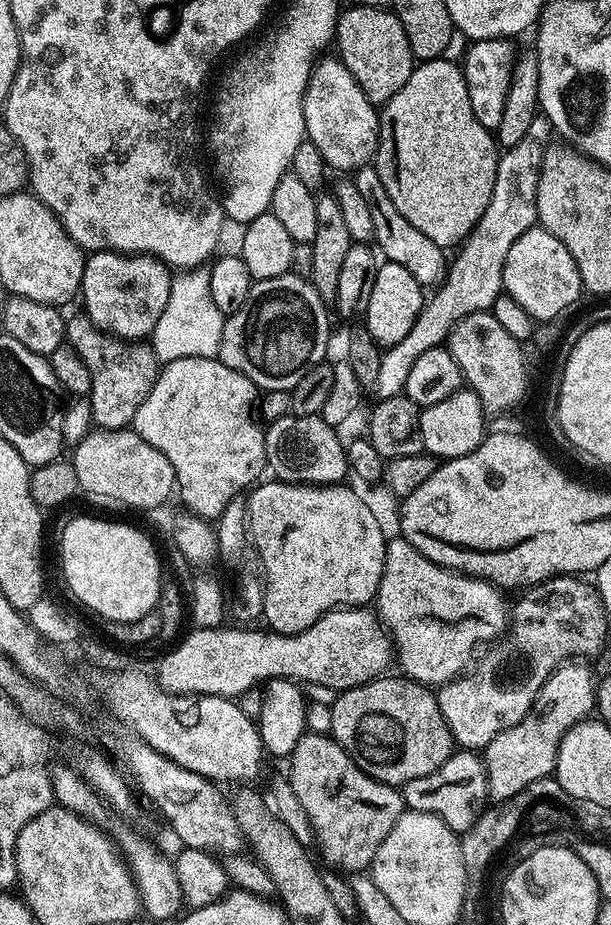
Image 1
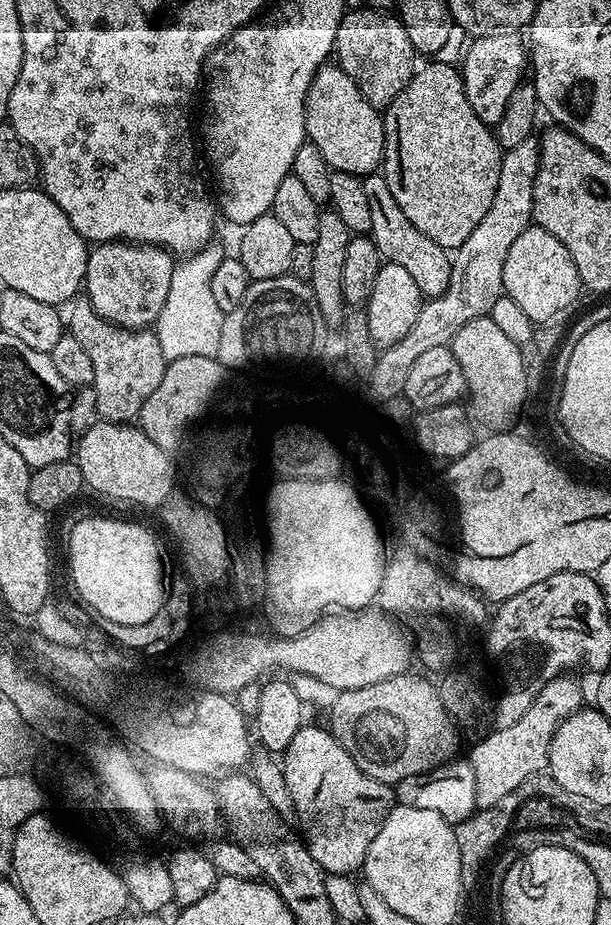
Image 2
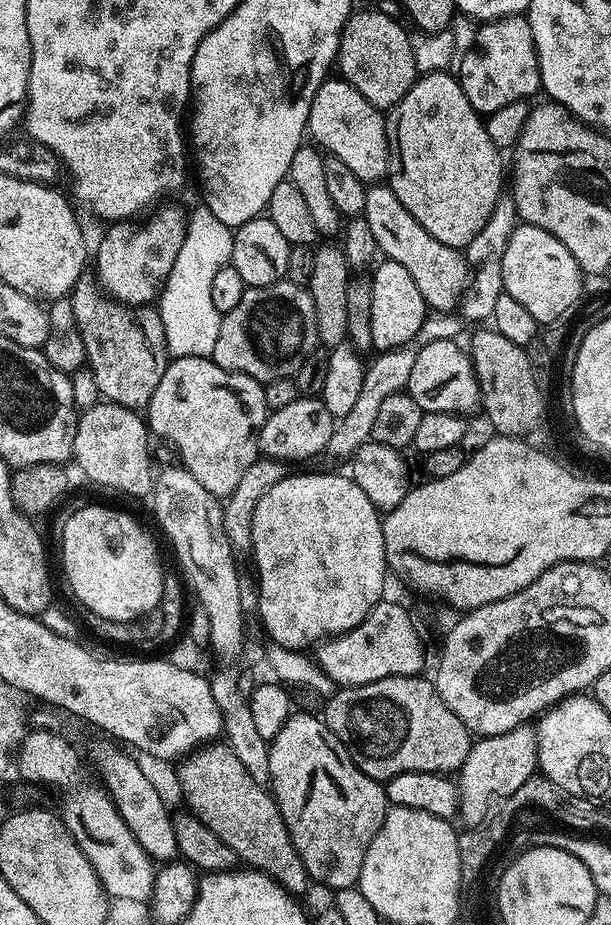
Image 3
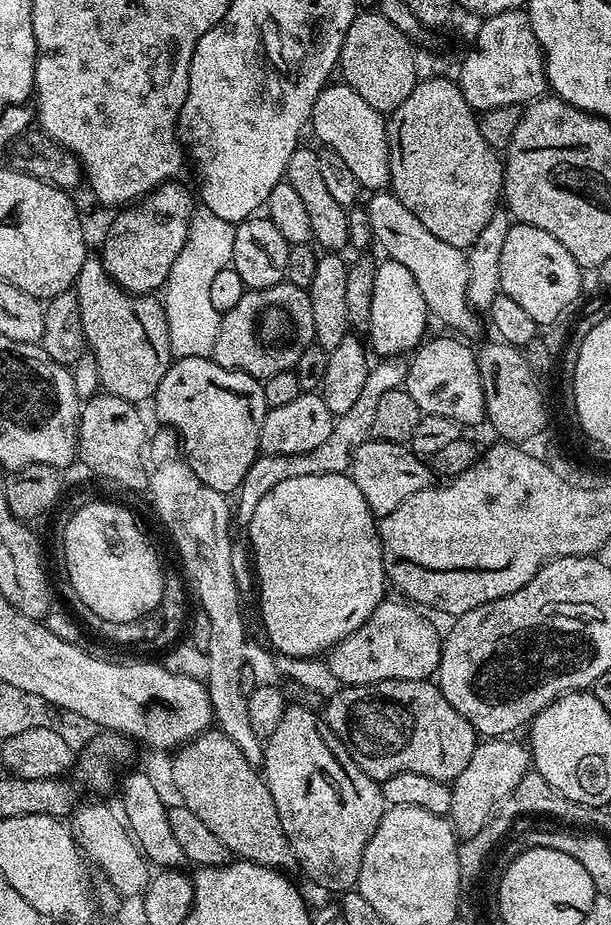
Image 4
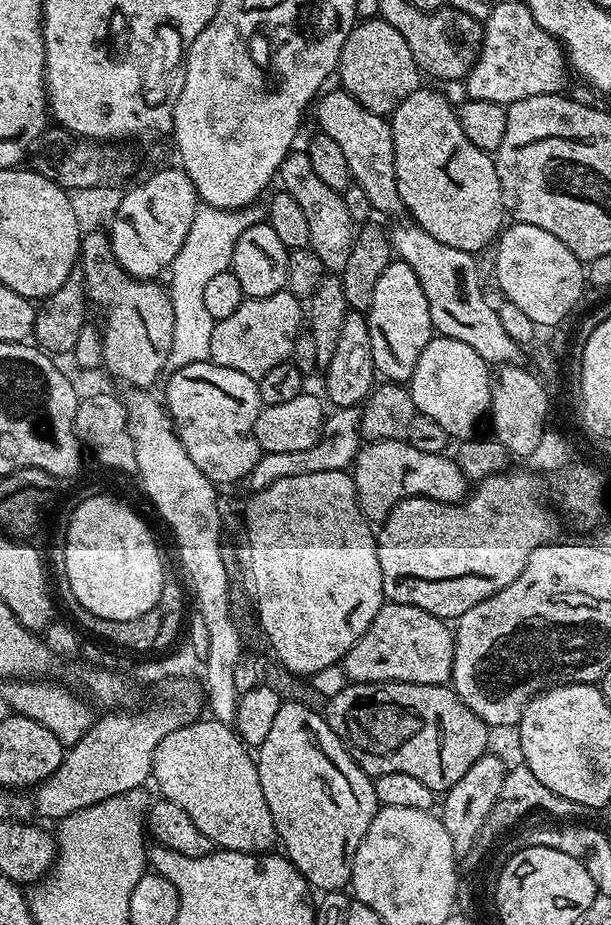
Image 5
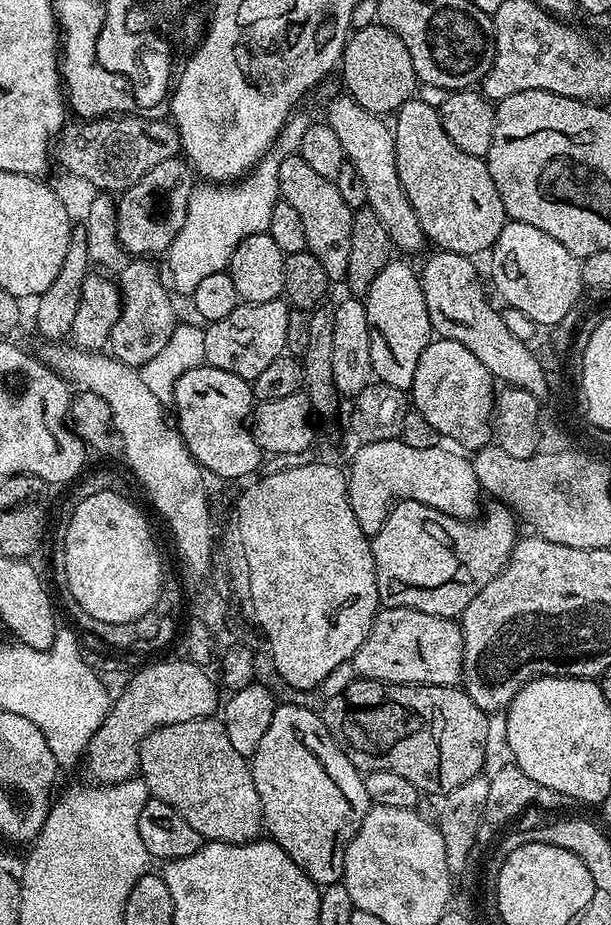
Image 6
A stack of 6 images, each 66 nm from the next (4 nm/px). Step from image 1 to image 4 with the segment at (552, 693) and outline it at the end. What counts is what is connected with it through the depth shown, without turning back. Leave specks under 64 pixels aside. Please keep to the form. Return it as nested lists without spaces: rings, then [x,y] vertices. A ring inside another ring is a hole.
[[[488,738],[477,743],[474,754],[470,754],[470,762],[466,762],[466,770],[462,770],[462,774],[458,774],[458,778],[451,781],[450,819],[457,837],[467,838],[478,834],[478,830],[482,830],[482,826],[488,823],[492,813],[495,812],[496,805],[512,793],[514,786],[518,786],[518,782],[522,782],[522,778],[530,770],[529,749],[523,743],[520,745],[518,741],[512,739],[516,738]]]

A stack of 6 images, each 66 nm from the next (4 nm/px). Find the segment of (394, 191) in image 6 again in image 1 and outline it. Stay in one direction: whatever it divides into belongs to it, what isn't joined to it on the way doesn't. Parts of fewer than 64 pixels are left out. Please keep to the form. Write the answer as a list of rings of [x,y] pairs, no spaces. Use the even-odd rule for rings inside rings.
[[[320,58],[312,65],[312,73],[304,91],[304,131],[307,139],[312,140],[314,146],[318,146],[318,154],[322,154],[329,169],[337,168],[344,172],[340,174],[352,174],[357,168],[373,163],[380,141],[380,114],[377,105],[371,104],[366,94],[362,94],[362,86],[354,82],[354,74],[350,74],[350,70],[346,70],[346,66],[338,58]]]

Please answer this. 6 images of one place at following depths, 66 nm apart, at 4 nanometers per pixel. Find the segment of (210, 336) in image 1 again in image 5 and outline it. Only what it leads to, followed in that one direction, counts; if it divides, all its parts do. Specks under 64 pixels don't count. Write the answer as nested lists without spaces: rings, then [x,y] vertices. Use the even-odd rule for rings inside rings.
[[[205,204],[196,210],[193,225],[190,226],[190,231],[182,244],[182,249],[178,252],[178,257],[172,263],[168,274],[168,278],[170,278],[170,282],[168,282],[169,295],[172,298],[175,314],[174,342],[170,346],[170,354],[168,355],[169,369],[175,370],[208,359],[210,334],[214,330],[216,321],[210,318],[206,305],[203,304],[203,291],[206,288],[206,283],[214,278],[214,274],[229,271],[233,258],[234,243],[241,236],[243,230],[248,229],[250,225],[259,223],[260,216],[255,210],[256,208],[252,206],[244,209],[224,209],[210,207]]]

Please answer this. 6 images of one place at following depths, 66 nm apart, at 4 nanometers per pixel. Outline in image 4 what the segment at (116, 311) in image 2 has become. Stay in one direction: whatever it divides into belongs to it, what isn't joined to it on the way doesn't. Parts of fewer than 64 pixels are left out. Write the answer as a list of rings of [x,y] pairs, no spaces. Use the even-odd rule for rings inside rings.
[[[180,182],[159,184],[148,195],[117,211],[120,213],[113,218],[104,236],[102,259],[108,277],[119,288],[133,294],[152,294],[163,289],[178,254],[182,254],[182,246],[188,241],[193,211],[193,193],[191,196]]]

